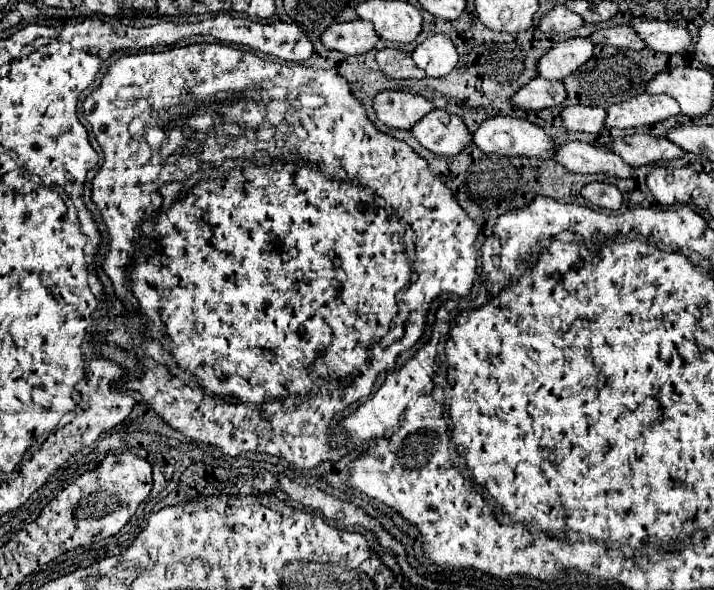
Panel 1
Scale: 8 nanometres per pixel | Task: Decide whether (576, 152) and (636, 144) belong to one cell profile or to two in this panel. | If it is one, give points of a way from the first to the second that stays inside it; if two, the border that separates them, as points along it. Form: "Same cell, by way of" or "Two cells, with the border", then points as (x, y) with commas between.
Two cells, with the border (608, 146), (611, 151), (622, 157), (625, 163), (634, 166), (634, 168)

